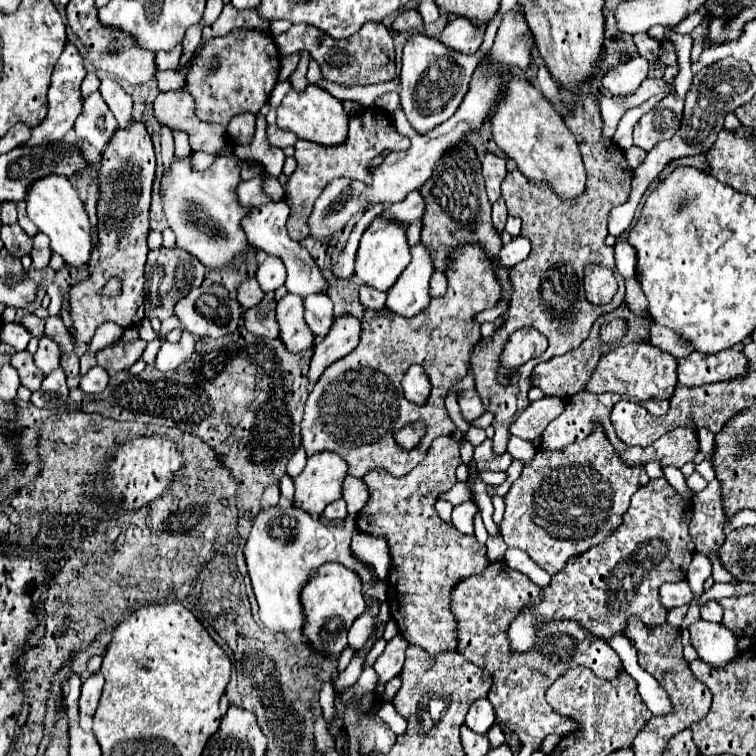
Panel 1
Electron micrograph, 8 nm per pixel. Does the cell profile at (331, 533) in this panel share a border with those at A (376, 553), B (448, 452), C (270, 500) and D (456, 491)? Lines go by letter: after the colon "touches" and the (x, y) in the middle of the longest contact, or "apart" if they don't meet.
A: touches (350, 547)
B: touches (386, 591)
C: touches (270, 507)
D: apart

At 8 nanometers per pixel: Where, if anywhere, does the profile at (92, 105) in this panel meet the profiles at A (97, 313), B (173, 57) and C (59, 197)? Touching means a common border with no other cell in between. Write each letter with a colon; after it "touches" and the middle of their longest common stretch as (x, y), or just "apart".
A: touches (109, 139)
B: apart
C: apart

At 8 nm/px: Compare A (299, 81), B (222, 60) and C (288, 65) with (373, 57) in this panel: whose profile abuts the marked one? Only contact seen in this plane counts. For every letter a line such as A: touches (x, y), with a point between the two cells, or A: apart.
A: touches (307, 51)
B: touches (276, 46)
C: touches (290, 53)

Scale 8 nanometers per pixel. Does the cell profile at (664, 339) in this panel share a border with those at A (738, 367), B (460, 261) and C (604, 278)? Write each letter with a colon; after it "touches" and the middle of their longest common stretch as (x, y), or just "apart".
A: touches (687, 354)
B: apart
C: apart

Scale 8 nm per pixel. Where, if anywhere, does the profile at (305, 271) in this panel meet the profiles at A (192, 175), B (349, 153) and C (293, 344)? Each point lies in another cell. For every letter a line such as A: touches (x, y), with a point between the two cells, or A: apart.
A: touches (245, 232)
B: touches (287, 222)
C: touches (296, 294)

